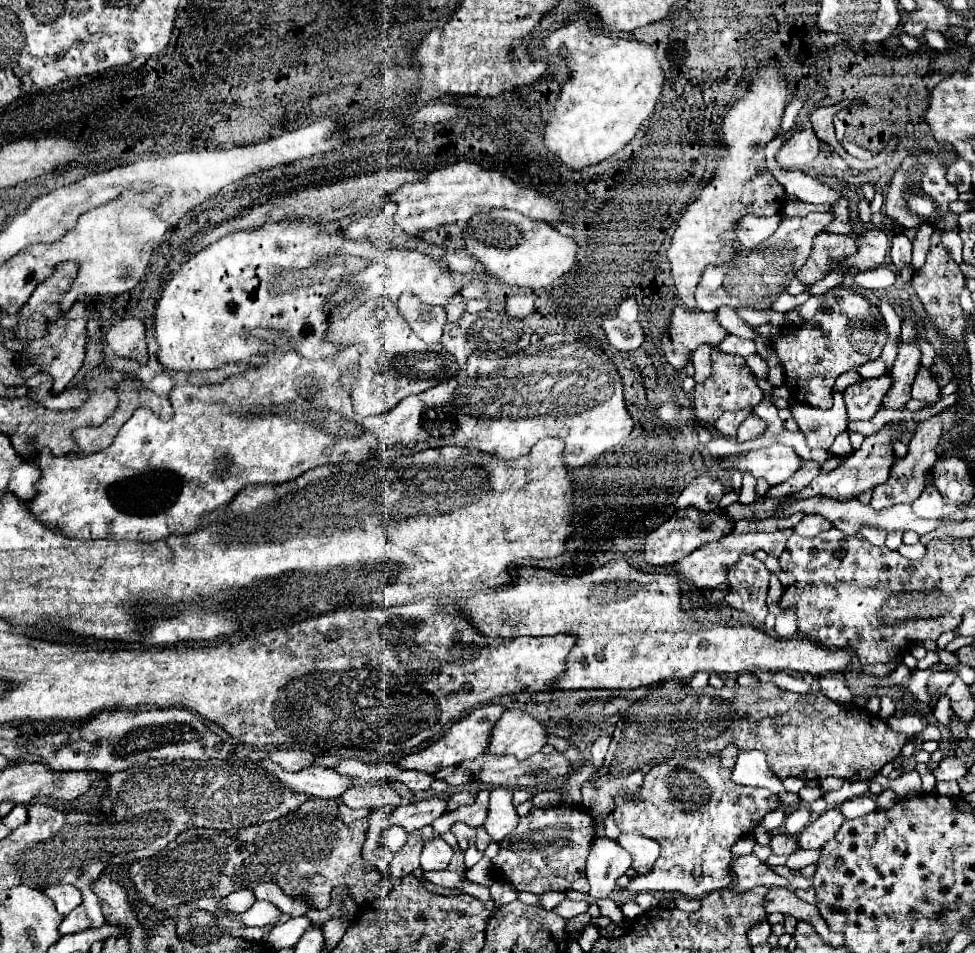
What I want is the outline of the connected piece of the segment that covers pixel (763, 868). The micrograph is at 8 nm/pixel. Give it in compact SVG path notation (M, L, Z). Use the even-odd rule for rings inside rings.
M752 853L734 859L734 891L750 891L756 885L788 887L788 879L774 873Z

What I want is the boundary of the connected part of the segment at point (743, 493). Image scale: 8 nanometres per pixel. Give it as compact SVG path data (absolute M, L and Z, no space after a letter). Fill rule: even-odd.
M744 473L744 481L742 481L742 489L740 489L740 503L754 503L756 501L754 485L756 485L756 479L750 473Z

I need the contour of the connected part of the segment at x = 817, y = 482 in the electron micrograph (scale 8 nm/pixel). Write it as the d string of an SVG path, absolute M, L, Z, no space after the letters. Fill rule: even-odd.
M874 433L874 435L866 437L862 447L856 449L838 469L834 469L832 473L818 475L806 489L796 493L794 499L806 499L806 497L816 497L816 495L830 497L830 499L836 499L836 501L856 499L860 493L874 489L874 485L886 481L886 477L890 477L890 465L894 465L892 443L884 437L884 433Z

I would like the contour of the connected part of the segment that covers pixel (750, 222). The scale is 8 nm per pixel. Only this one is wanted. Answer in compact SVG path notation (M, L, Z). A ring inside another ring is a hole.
M748 215L740 221L736 231L728 231L722 235L722 239L738 239L744 247L756 247L758 243L762 243L764 239L768 239L780 225L780 215L772 215L772 217L754 217Z

